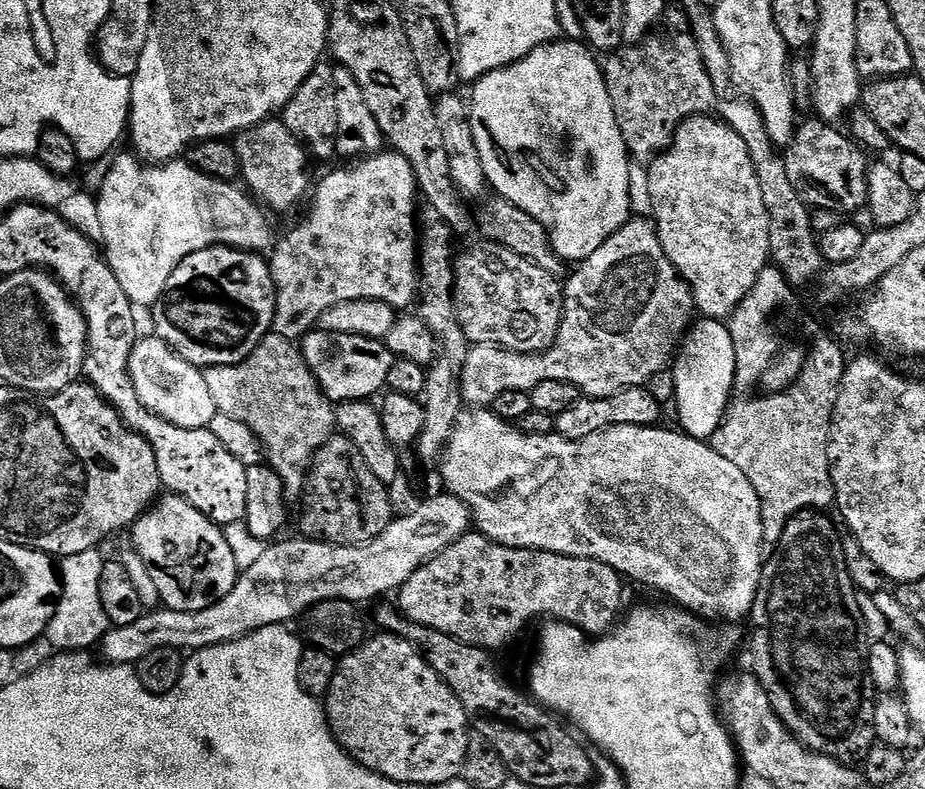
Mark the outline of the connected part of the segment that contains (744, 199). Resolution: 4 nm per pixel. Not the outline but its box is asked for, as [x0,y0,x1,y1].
[647,115,770,320]

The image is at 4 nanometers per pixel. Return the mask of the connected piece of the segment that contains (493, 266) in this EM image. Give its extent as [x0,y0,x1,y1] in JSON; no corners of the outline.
[455,242,564,352]

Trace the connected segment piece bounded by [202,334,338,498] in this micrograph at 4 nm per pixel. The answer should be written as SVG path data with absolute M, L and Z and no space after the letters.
M269 334L241 364L203 369L202 384L203 387L204 384L208 387L205 388L206 394L214 398L216 411L221 417L229 416L230 419L245 424L264 443L264 448L268 451L267 463L284 483L284 494L288 498L299 497L304 491L312 459L316 457L318 449L332 439L338 428L336 408L331 400L324 397L324 391L306 366L303 351L293 341Z

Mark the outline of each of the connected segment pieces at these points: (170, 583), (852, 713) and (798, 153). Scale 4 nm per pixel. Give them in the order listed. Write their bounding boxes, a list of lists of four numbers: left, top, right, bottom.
[[130,495,238,612],[750,510,874,766],[783,118,870,212]]

